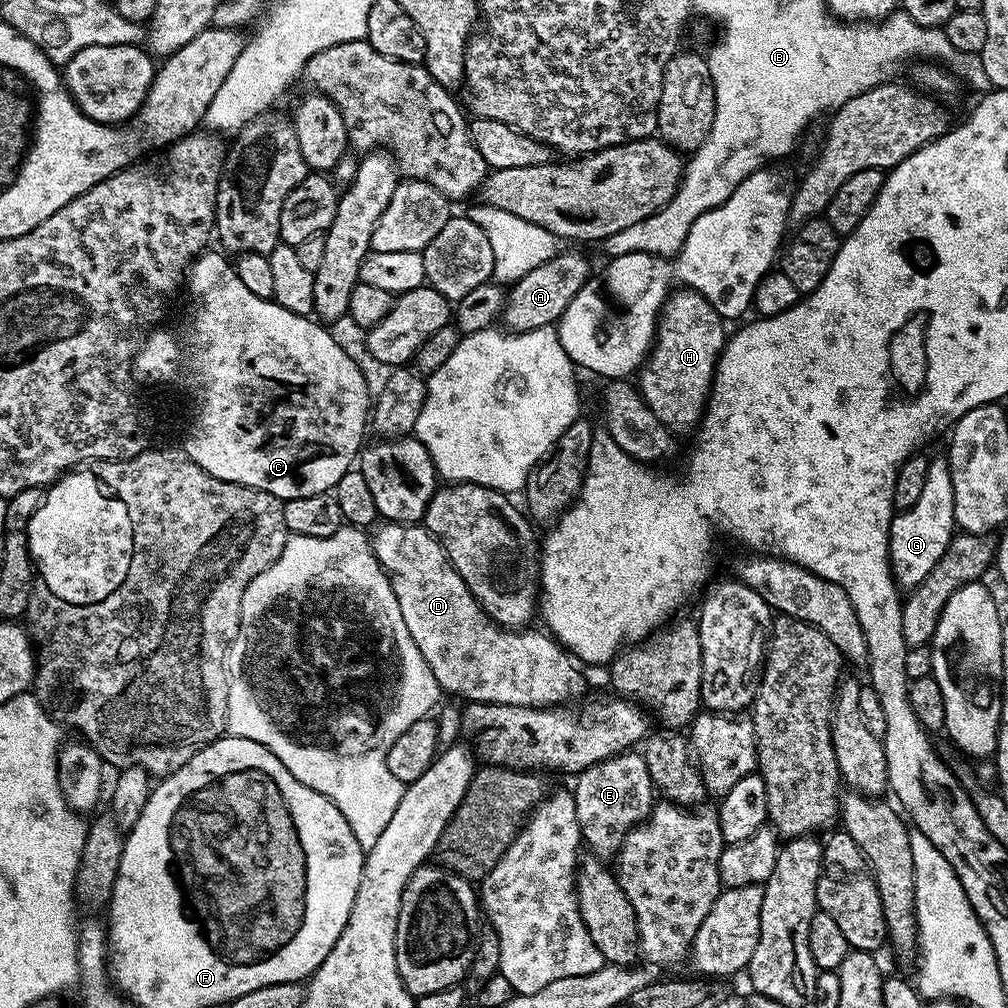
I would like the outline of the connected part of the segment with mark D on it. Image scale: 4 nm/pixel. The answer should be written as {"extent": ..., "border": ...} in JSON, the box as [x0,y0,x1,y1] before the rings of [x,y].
{"extent":[371,522,585,708],"border":[[[384,522],[375,532],[371,541],[376,561],[384,567],[394,598],[398,598],[398,610],[402,610],[402,622],[406,622],[414,646],[418,646],[441,690],[465,696],[468,702],[534,708],[568,706],[585,695],[584,676],[579,672],[577,661],[547,631],[513,630],[495,624],[482,611],[458,570],[454,570],[446,550],[442,550],[427,528],[416,522]]]}

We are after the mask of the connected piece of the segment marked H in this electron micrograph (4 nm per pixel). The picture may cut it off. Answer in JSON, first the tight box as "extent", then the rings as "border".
{"extent":[638,288,726,433],"border":[[[690,288],[673,291],[660,309],[660,319],[656,321],[656,338],[652,342],[648,359],[638,373],[638,387],[646,406],[654,410],[654,418],[666,425],[669,432],[691,433],[704,417],[704,410],[708,407],[708,393],[712,390],[712,379],[716,373],[716,363],[720,361],[720,351],[726,343],[724,327],[725,321],[714,310],[714,306],[710,306],[710,302],[702,298],[702,294]]]}

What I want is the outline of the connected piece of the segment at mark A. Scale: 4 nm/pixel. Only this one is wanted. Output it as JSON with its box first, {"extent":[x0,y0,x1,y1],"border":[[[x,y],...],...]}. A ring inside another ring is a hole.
{"extent":[502,251,589,333],"border":[[[561,251],[553,260],[530,270],[530,274],[511,285],[502,313],[503,327],[509,332],[518,333],[555,325],[566,306],[570,306],[574,294],[582,290],[589,278],[588,260],[582,253]]]}

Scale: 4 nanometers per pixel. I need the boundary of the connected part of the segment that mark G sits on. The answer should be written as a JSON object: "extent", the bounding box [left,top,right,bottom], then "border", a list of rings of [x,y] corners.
{"extent":[888,459,957,589],"border":[[[929,459],[926,483],[918,502],[905,512],[896,512],[888,531],[888,560],[892,564],[892,576],[901,589],[917,588],[938,566],[942,554],[946,554],[948,543],[957,531],[954,518],[954,482],[950,482],[947,459]]]}

